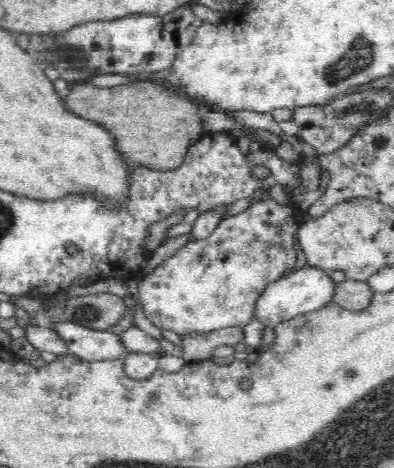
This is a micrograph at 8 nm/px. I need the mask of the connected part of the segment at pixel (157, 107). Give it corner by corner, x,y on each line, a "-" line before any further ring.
132,80
111,88
98,88
88,82
79,83
61,95
65,110
103,126
114,138
115,150
128,163
164,172
175,170
182,162
189,148
189,141
199,138
205,132
199,122
199,102
179,94
172,88
164,88
147,80

